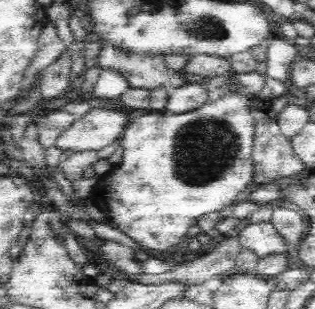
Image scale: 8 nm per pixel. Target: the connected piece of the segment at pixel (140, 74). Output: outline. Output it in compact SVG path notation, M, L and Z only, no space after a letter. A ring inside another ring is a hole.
M105 43L95 57L95 67L101 73L109 69L119 73L129 83L129 87L153 89L163 83L171 89L177 89L185 83L185 79L165 65L165 55L171 51L173 49L139 53L135 49L125 51L119 45Z

